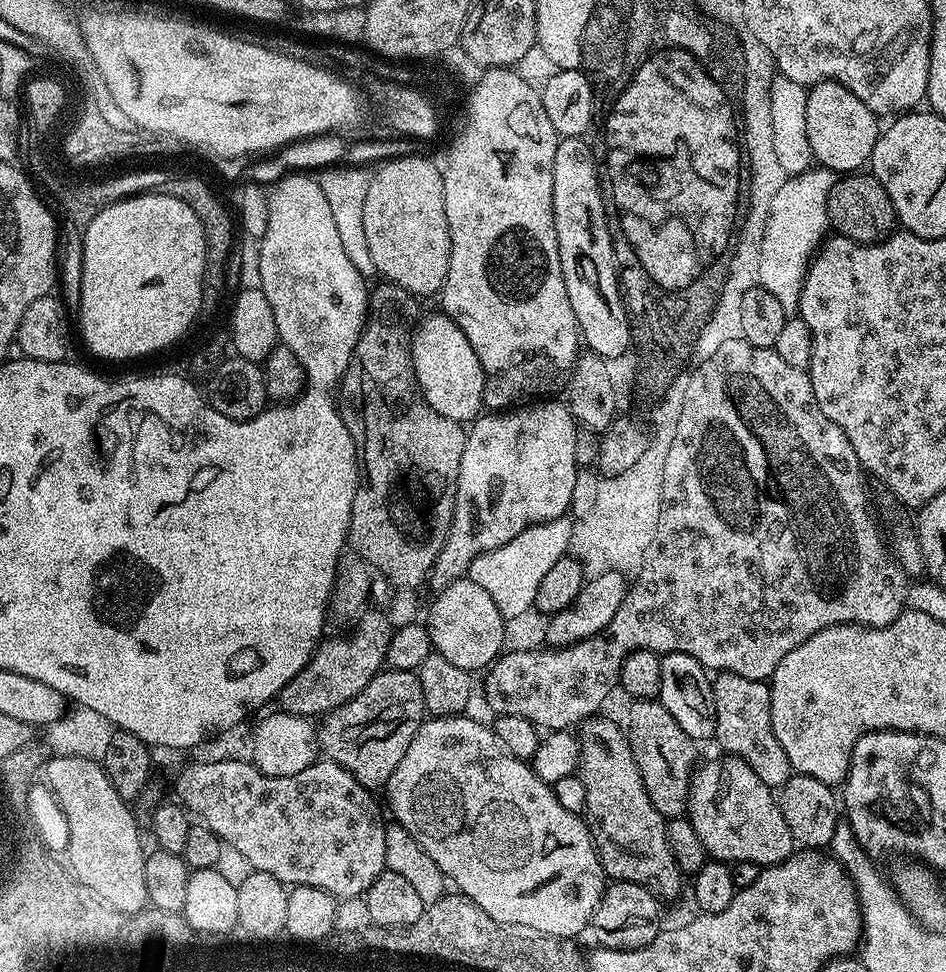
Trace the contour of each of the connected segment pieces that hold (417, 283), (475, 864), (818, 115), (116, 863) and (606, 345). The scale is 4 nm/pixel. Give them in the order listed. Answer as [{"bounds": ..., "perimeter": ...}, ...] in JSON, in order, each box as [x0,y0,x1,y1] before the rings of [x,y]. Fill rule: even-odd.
[{"bounds":[362,154,450,298],"perimeter":[[[418,154],[384,160],[372,172],[370,186],[366,190],[362,227],[366,230],[366,243],[370,245],[370,258],[374,258],[377,273],[387,283],[396,284],[417,298],[435,297],[443,289],[450,266],[450,230],[446,222],[444,174],[438,164]]]},{"bounds":[386,714,606,938],"perimeter":[[[465,714],[458,716],[437,716],[425,719],[420,728],[414,734],[406,754],[402,754],[402,762],[398,762],[398,770],[390,774],[386,785],[388,792],[388,804],[392,807],[395,823],[402,825],[408,833],[438,862],[438,866],[444,871],[445,877],[457,884],[459,891],[472,899],[475,904],[482,906],[490,918],[494,918],[502,924],[517,924],[522,929],[530,932],[539,932],[546,936],[559,938],[576,938],[583,928],[587,929],[592,922],[592,915],[602,898],[606,887],[604,867],[600,864],[600,853],[592,836],[588,832],[588,826],[577,813],[558,806],[558,798],[553,785],[542,782],[538,774],[533,770],[531,763],[519,760],[505,754],[487,723],[472,720]]]},{"bounds":[806,80,882,174],"perimeter":[[[824,80],[808,88],[806,134],[810,138],[813,161],[837,174],[854,174],[869,163],[882,131],[876,113],[837,80]]]},{"bounds":[48,755,149,913],"perimeter":[[[53,755],[51,759],[51,768],[49,768],[48,772],[51,773],[52,784],[55,784],[56,792],[59,793],[57,799],[61,802],[60,808],[65,815],[69,827],[69,846],[66,851],[66,858],[72,863],[73,870],[80,872],[80,874],[78,874],[78,880],[90,886],[91,889],[98,890],[98,893],[106,898],[107,902],[114,908],[114,910],[118,912],[140,913],[144,908],[149,907],[148,895],[146,894],[146,866],[144,865],[146,847],[144,848],[143,842],[140,841],[140,828],[136,825],[136,816],[130,809],[128,809],[131,808],[129,801],[123,800],[118,794],[118,790],[114,790],[110,778],[104,773],[103,767],[101,767],[95,759],[60,755]]]},{"bounds":[554,137,632,360],"perimeter":[[[566,137],[561,139],[558,150],[554,154],[554,230],[558,234],[558,258],[560,259],[560,269],[562,270],[562,278],[566,282],[566,294],[570,298],[570,306],[574,310],[574,318],[576,325],[580,328],[580,335],[583,343],[587,345],[591,351],[597,352],[599,356],[603,356],[605,360],[614,358],[625,352],[629,345],[629,335],[632,333],[632,326],[629,319],[624,315],[622,310],[622,302],[616,300],[616,287],[620,285],[621,277],[618,275],[616,267],[616,252],[612,248],[612,235],[608,229],[608,215],[604,212],[604,196],[600,192],[601,169],[596,169],[596,156],[588,151],[586,140],[581,137]]]}]

